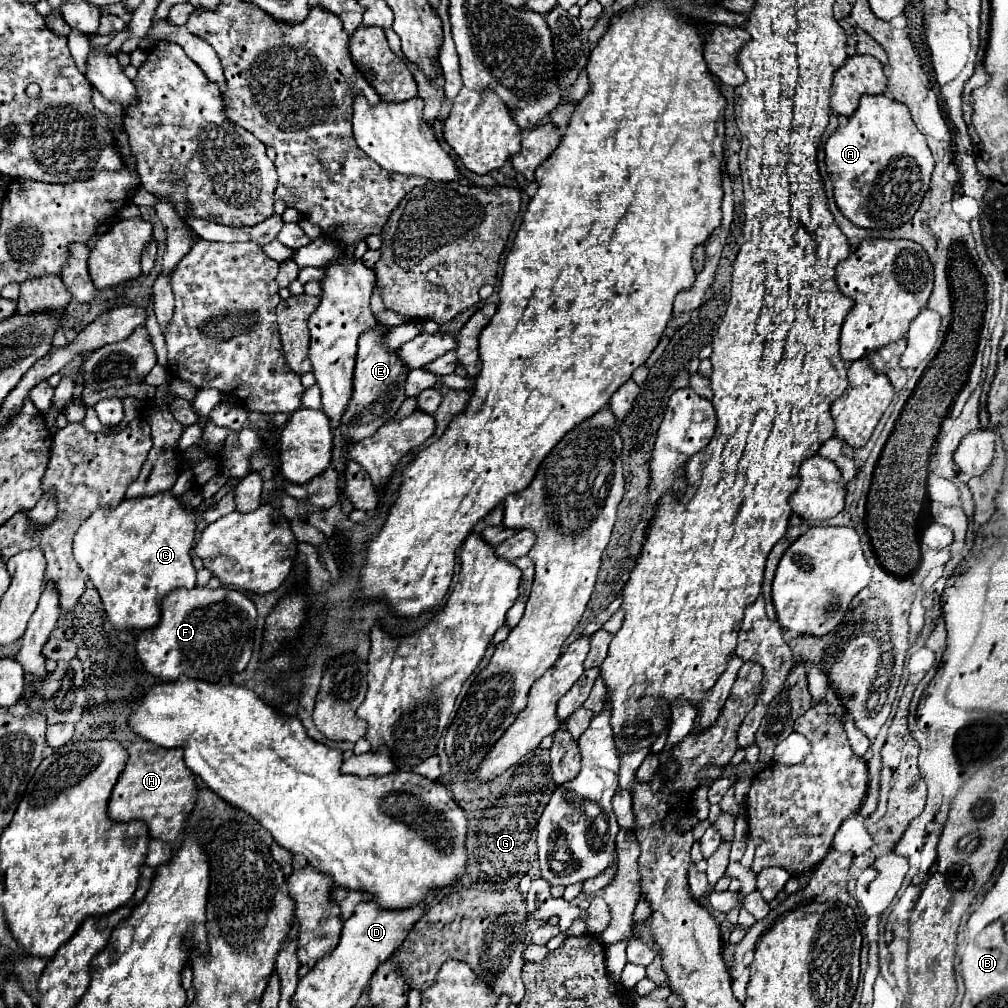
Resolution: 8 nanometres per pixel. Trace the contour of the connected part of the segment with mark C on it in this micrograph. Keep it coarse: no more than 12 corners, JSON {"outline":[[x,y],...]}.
{"outline":[[171,490],[97,508],[73,552],[117,630],[195,586]]}

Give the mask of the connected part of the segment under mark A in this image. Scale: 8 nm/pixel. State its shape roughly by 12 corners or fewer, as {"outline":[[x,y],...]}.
{"outline":[[863,96],[825,144],[839,212],[913,218],[935,160],[905,104]]}

